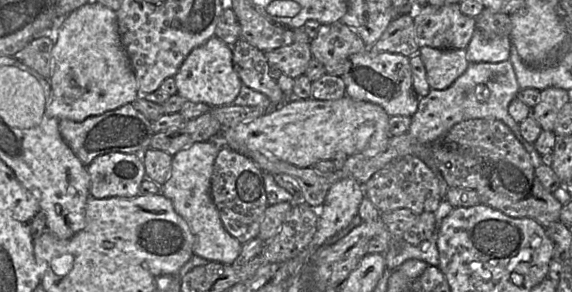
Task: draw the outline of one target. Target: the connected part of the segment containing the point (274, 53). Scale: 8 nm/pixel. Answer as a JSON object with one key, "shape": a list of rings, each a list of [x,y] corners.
{"shape":[[[293,42],[291,45],[265,51],[269,66],[277,67],[284,75],[293,79],[304,74],[313,58],[310,44]]]}

